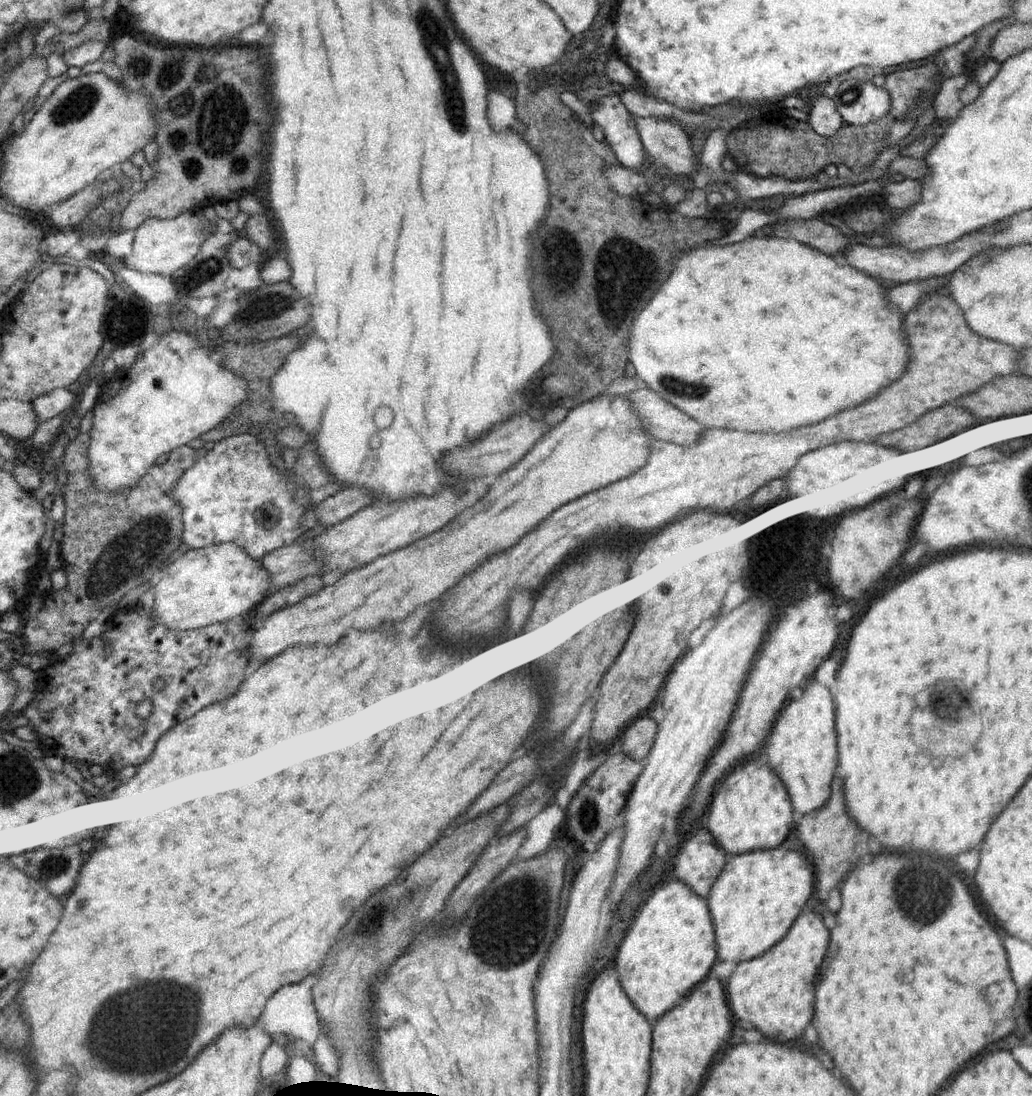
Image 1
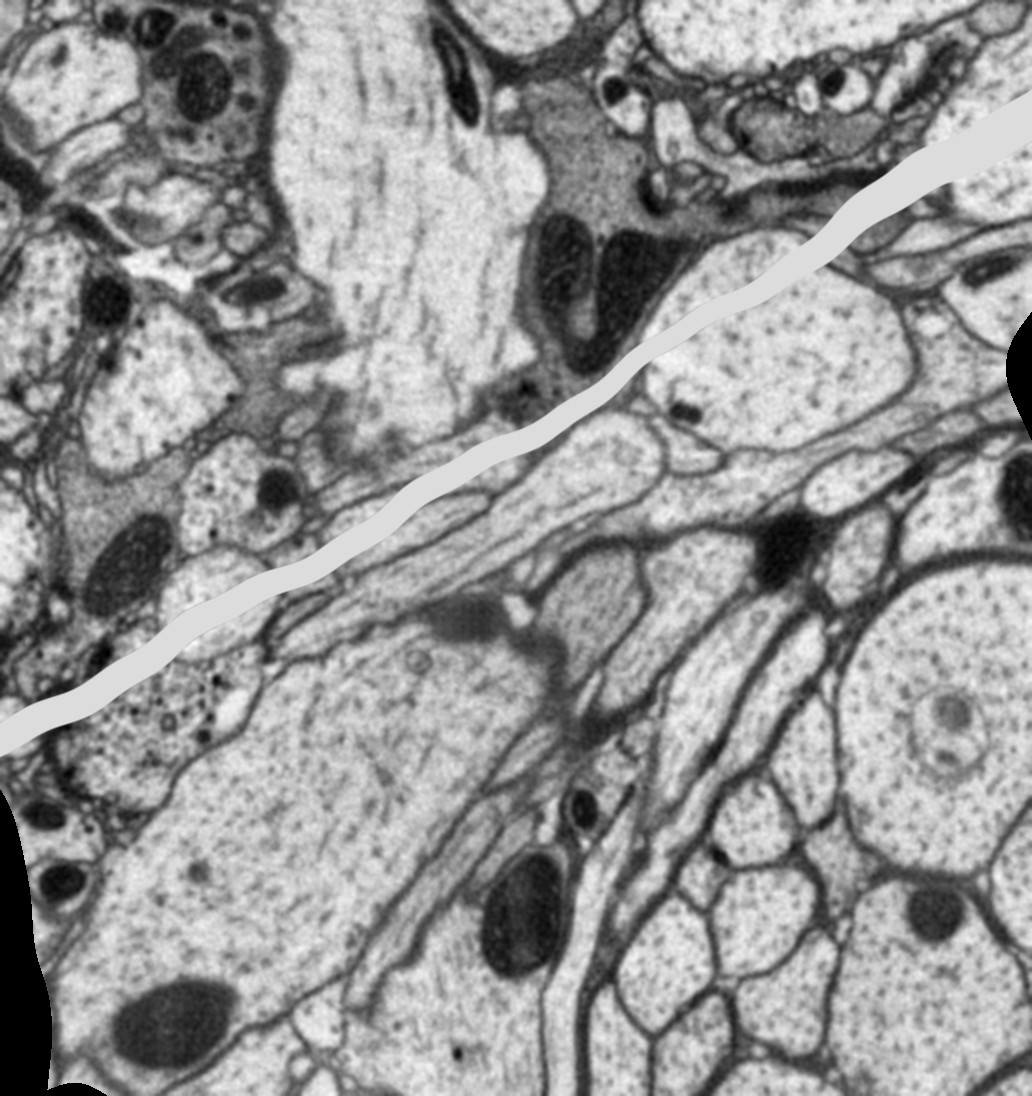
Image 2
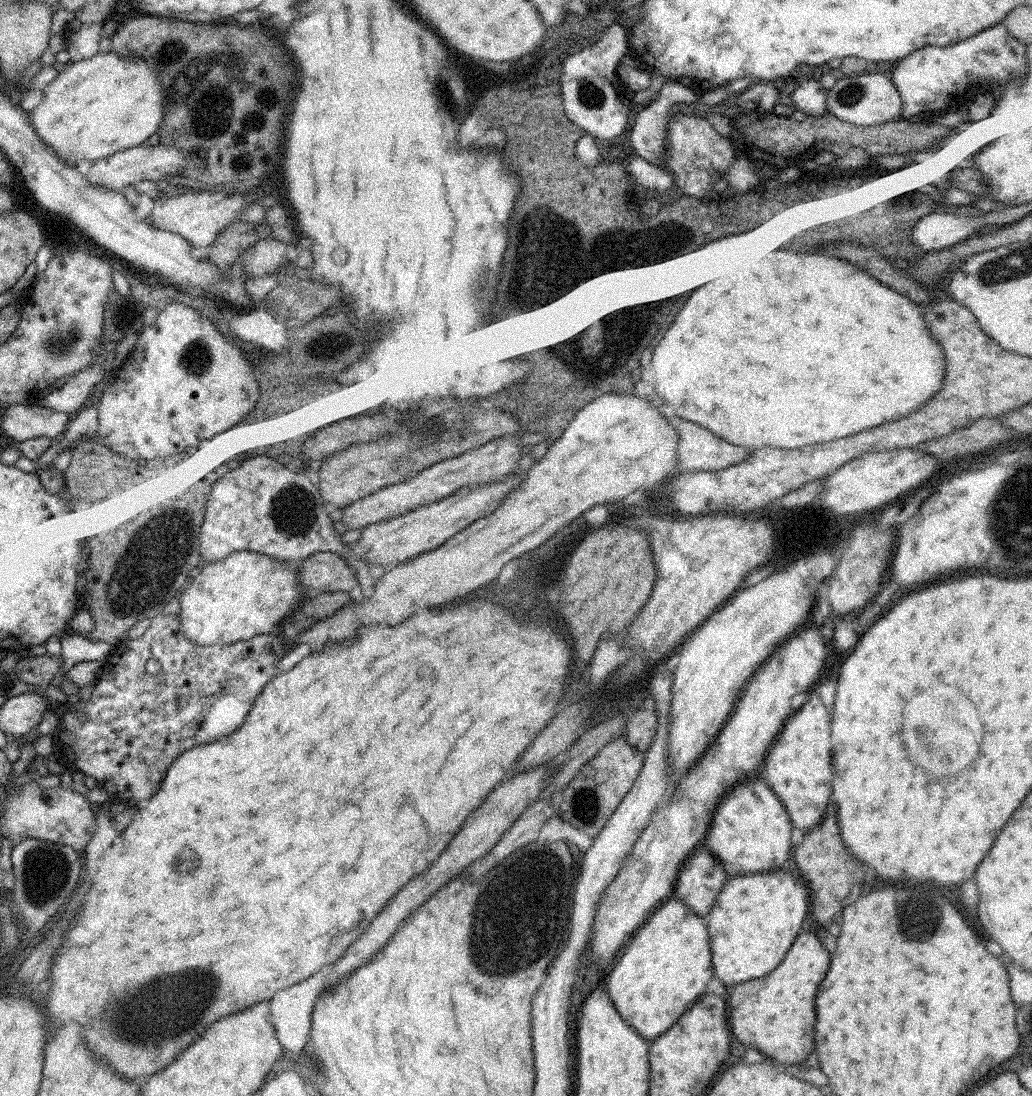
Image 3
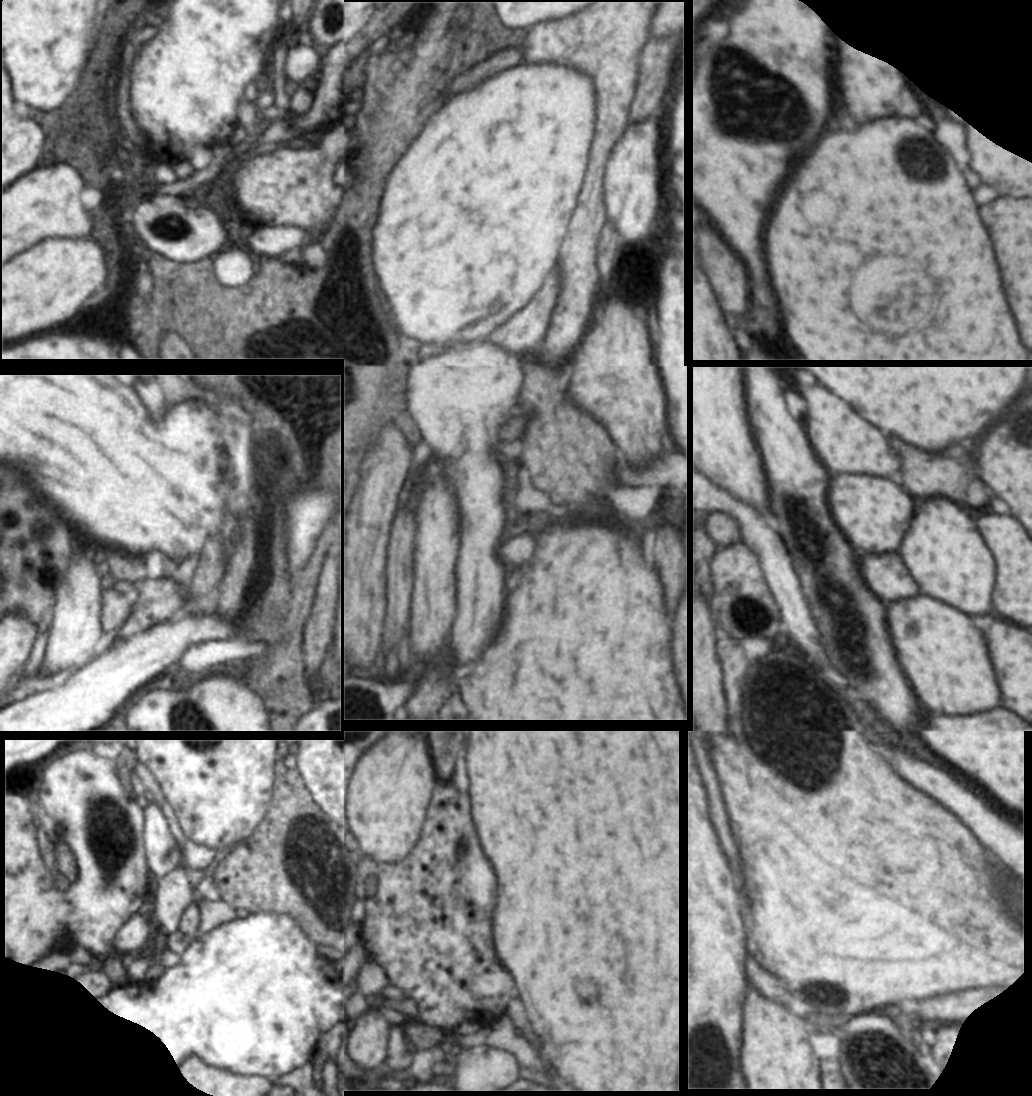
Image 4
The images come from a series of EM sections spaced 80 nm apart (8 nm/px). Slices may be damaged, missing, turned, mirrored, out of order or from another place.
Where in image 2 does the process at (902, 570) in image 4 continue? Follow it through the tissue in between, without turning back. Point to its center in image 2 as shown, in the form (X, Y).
(703, 873)

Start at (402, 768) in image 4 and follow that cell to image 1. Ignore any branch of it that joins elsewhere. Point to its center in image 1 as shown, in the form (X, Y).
(210, 586)

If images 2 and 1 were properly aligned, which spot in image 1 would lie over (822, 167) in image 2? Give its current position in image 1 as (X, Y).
(836, 181)

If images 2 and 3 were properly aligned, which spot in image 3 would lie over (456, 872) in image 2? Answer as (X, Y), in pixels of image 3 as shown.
(448, 878)

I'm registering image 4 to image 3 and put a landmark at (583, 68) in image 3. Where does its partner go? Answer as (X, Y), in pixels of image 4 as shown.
(154, 218)

